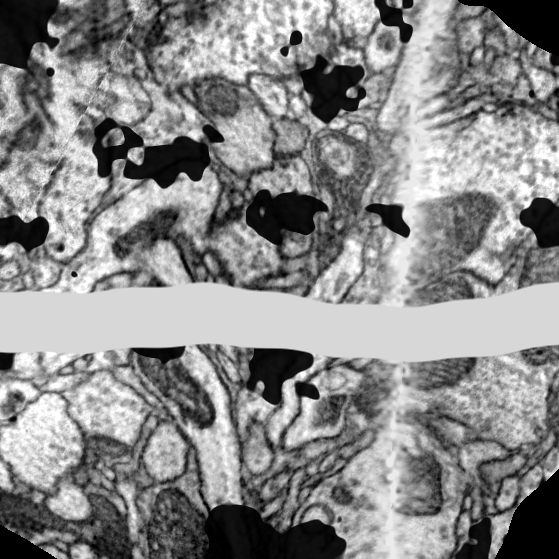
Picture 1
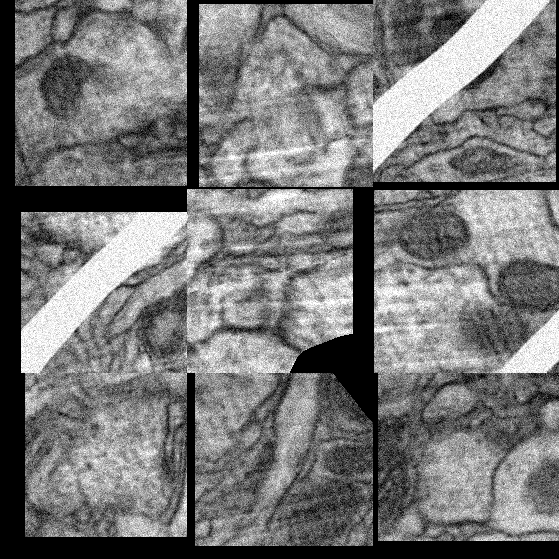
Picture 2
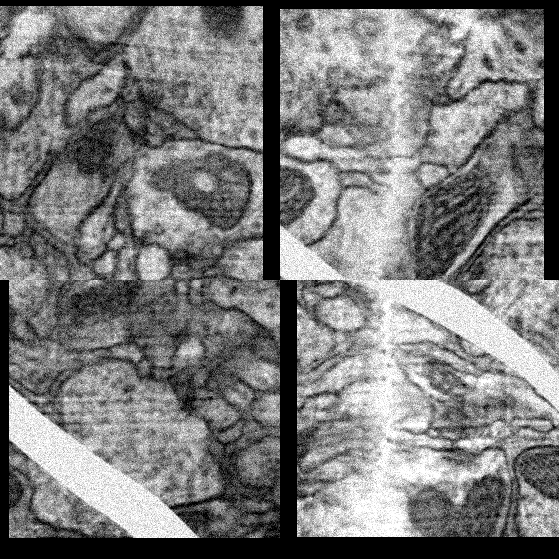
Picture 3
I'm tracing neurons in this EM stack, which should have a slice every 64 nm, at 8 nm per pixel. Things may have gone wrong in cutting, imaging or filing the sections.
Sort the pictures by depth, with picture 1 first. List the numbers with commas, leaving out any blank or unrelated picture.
1, 2, 3

